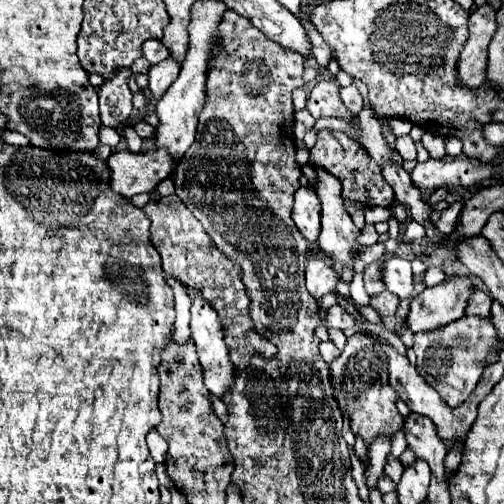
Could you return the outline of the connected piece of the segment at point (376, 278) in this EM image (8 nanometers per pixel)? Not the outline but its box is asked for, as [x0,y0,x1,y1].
[364,258,384,296]

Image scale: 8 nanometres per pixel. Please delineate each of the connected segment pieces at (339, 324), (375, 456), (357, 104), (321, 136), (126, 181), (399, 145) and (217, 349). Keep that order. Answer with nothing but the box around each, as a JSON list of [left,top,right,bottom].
[[328,304,356,330],[366,436,390,488],[340,84,364,114],[310,130,394,208],[108,148,172,198],[396,136,416,160],[186,288,234,398]]

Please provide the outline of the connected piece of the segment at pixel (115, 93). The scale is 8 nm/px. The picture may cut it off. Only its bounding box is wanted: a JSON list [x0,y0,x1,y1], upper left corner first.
[100,68,132,130]

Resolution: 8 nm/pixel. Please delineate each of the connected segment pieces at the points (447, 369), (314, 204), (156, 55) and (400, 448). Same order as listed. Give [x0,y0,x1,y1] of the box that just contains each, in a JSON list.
[[412,316,502,408],[292,188,320,242],[144,40,168,64],[392,428,408,458]]

